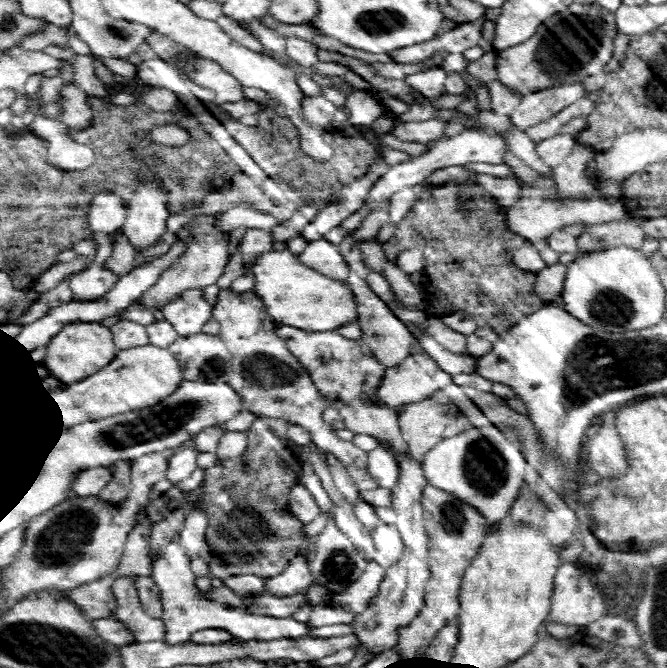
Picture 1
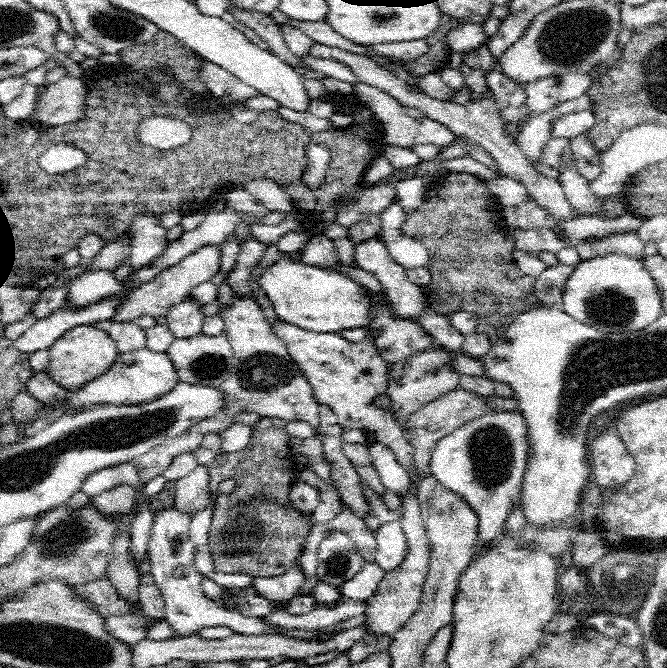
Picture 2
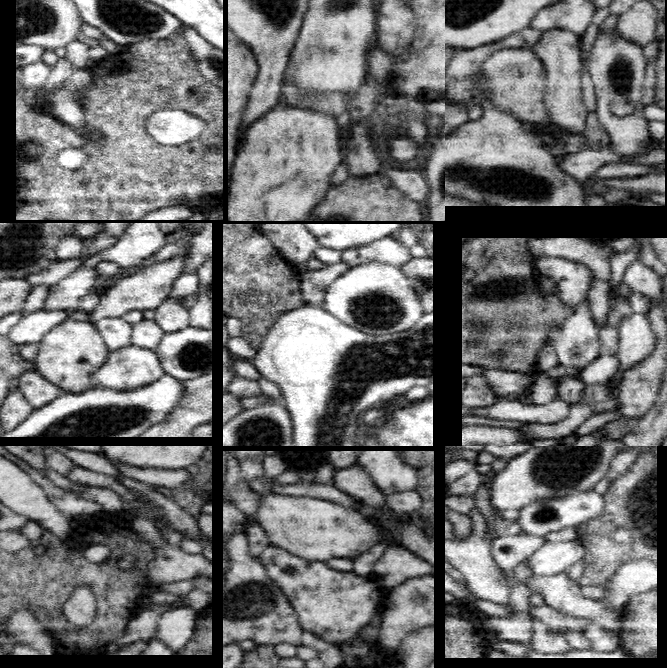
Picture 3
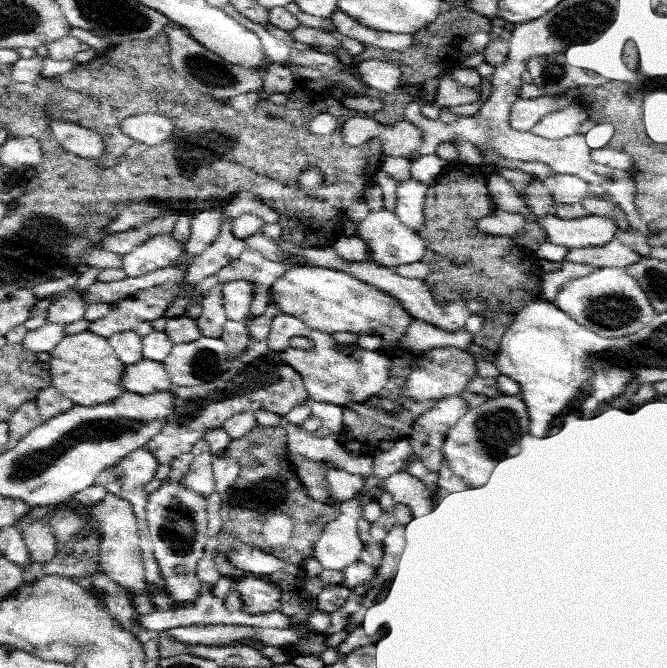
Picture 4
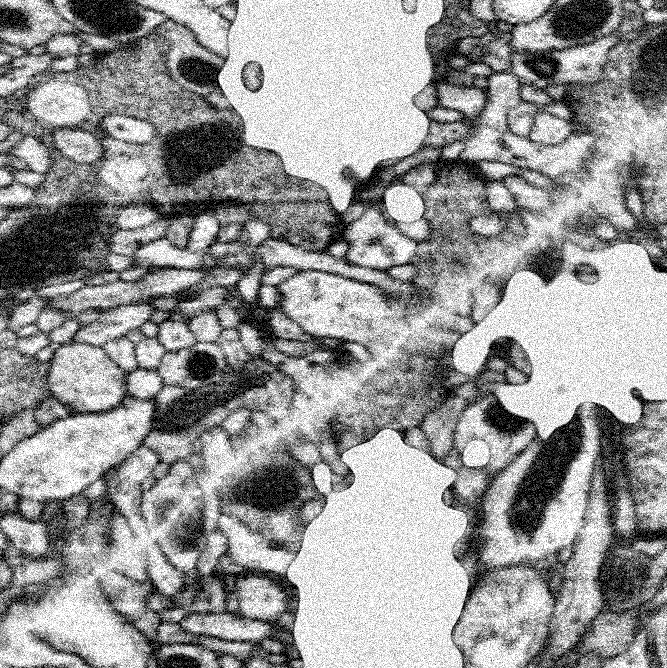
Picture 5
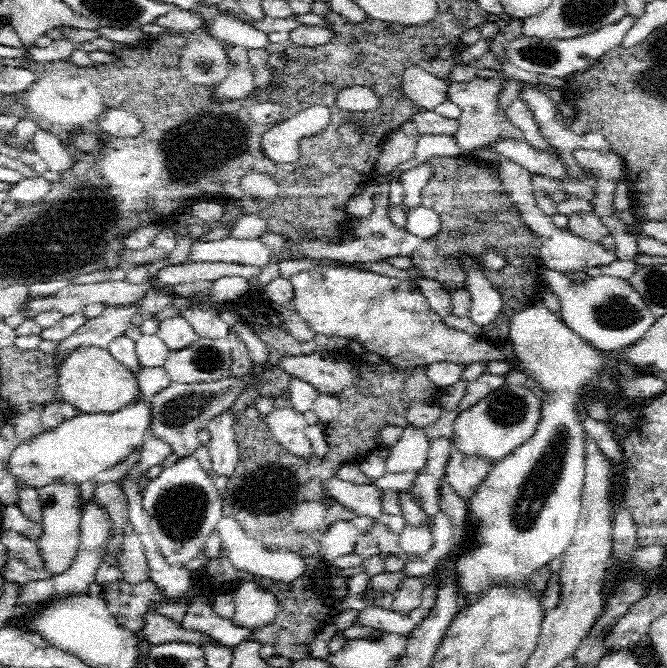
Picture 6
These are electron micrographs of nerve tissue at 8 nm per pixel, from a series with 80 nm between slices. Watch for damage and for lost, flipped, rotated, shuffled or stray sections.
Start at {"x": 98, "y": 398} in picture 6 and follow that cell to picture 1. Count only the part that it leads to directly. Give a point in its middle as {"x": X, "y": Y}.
{"x": 81, "y": 350}

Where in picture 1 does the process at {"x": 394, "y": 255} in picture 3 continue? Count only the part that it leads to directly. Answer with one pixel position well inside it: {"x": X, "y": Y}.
{"x": 627, "y": 234}

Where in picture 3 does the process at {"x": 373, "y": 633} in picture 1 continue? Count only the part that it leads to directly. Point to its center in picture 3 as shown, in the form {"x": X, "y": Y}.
{"x": 640, "y": 390}

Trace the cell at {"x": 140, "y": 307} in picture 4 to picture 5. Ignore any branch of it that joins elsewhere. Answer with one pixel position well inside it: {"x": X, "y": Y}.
{"x": 114, "y": 323}

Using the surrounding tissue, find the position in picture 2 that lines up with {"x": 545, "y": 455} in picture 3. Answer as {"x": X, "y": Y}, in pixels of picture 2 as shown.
{"x": 556, "y": 20}

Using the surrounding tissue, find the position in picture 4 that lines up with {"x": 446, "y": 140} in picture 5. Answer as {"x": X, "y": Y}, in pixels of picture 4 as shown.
{"x": 451, "y": 136}

